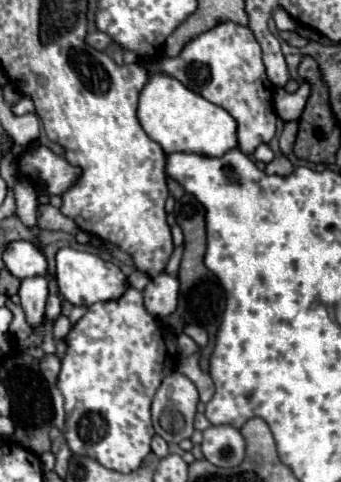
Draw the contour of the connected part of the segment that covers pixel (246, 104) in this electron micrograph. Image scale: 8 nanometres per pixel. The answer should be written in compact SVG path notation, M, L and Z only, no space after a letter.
M233 21L219 23L217 27L193 37L177 57L163 59L163 71L179 79L191 91L197 91L207 101L223 107L237 121L237 147L245 155L269 143L277 131L277 113L273 109L273 91L267 81L265 65L261 59L261 45L249 27Z

